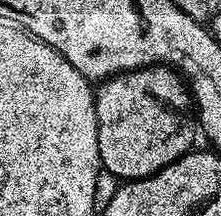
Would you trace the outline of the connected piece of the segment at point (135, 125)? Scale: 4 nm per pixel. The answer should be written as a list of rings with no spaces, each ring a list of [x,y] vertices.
[[[151,66],[120,72],[97,85],[94,105],[102,168],[119,181],[156,174],[191,151],[196,128],[186,115],[191,115],[192,97],[186,81],[175,69]]]

